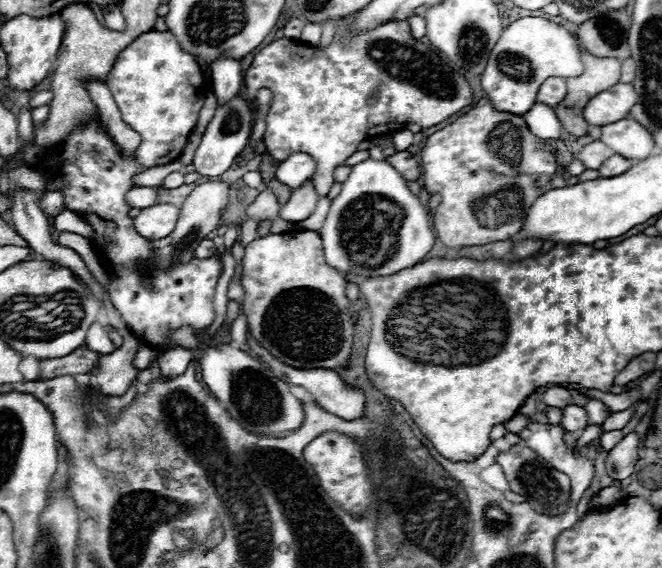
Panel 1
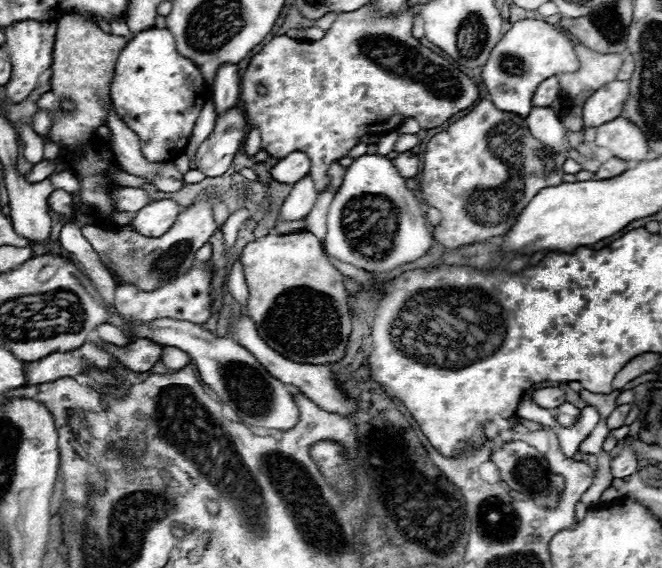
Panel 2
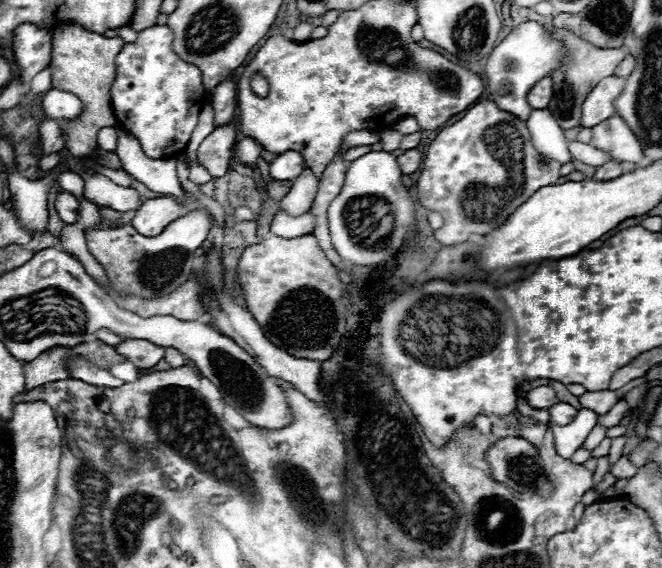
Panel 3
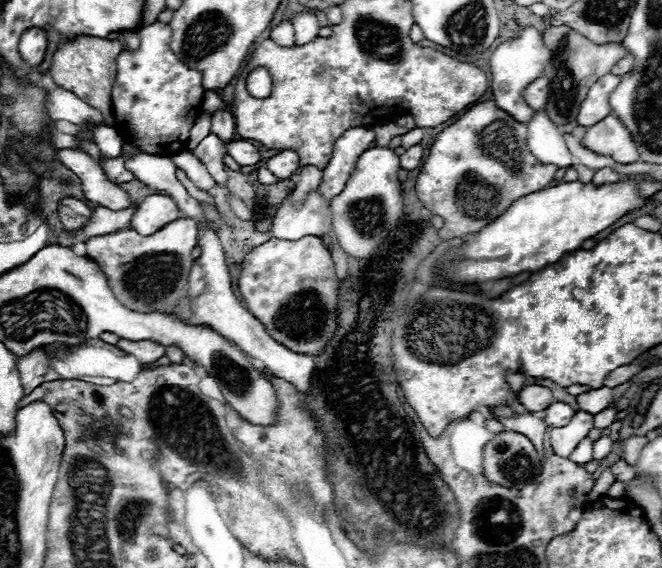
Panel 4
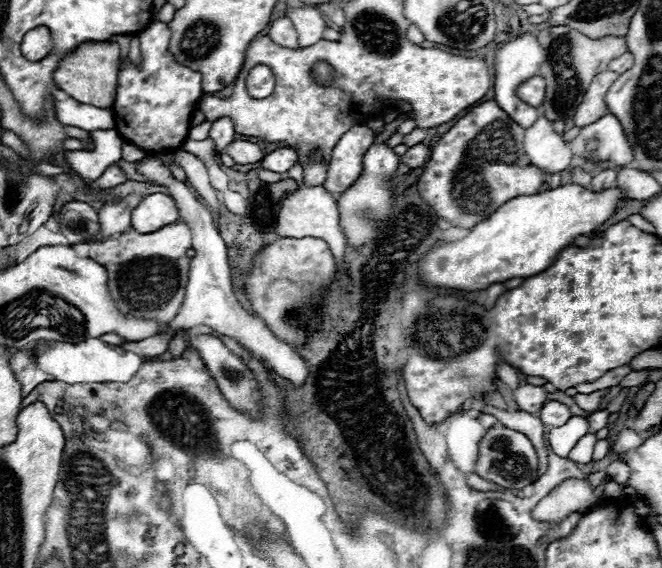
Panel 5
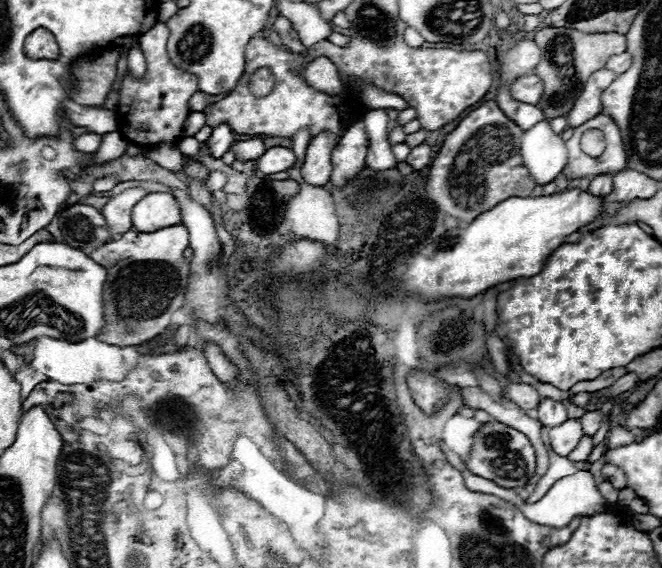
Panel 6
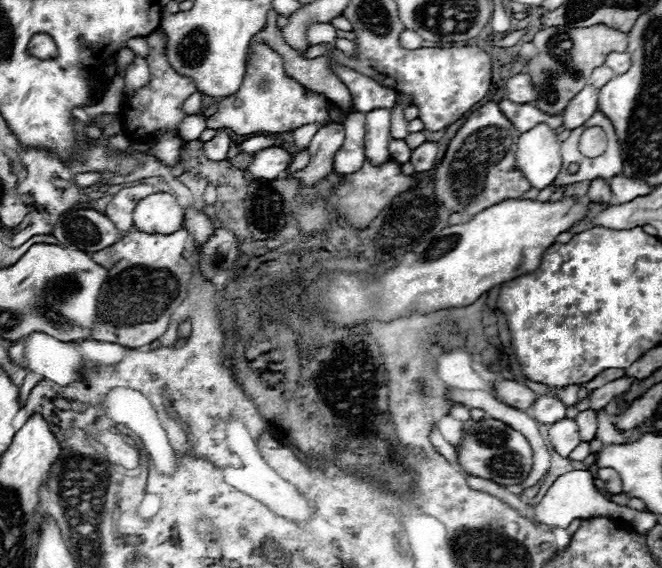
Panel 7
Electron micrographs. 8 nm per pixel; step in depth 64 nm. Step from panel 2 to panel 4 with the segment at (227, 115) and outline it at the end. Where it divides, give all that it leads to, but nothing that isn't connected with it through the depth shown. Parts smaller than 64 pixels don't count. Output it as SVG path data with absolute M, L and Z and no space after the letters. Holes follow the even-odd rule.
M216 134L206 136L194 150L192 154L208 168L216 184L226 182L226 166L224 166L224 156L226 156L226 142L220 140Z

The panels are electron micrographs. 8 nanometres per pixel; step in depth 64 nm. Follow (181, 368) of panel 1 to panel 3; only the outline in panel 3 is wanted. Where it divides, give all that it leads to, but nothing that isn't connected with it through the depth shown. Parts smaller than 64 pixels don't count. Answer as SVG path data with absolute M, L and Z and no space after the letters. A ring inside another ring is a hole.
M166 348L164 360L170 364L170 368L180 368L180 366L184 366L184 362L186 362L186 358L184 358L176 348Z

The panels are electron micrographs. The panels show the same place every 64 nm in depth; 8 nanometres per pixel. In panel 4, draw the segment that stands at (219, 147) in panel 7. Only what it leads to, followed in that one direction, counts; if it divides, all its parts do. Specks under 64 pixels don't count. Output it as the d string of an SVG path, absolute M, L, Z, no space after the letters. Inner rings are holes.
M228 108L212 114L212 134L218 134L226 142L234 138L234 116Z

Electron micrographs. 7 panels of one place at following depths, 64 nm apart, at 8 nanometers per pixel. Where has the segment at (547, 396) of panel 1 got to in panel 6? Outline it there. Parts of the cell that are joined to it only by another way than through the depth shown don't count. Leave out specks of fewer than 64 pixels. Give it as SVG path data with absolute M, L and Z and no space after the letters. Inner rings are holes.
M510 382L508 388L506 388L506 398L510 402L514 402L516 406L520 406L522 410L534 410L542 396L538 394L538 390L530 384L516 384L516 382Z

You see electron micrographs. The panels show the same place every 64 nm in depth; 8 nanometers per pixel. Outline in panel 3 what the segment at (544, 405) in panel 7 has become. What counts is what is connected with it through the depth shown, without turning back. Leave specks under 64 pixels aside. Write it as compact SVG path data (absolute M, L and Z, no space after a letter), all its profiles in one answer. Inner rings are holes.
M558 402L556 406L552 406L550 408L550 420L554 422L554 424L558 424L558 426L566 426L566 424L570 424L572 420L574 420L574 416L578 414L578 410L574 408L574 406L570 406L570 404L566 404L566 402Z

